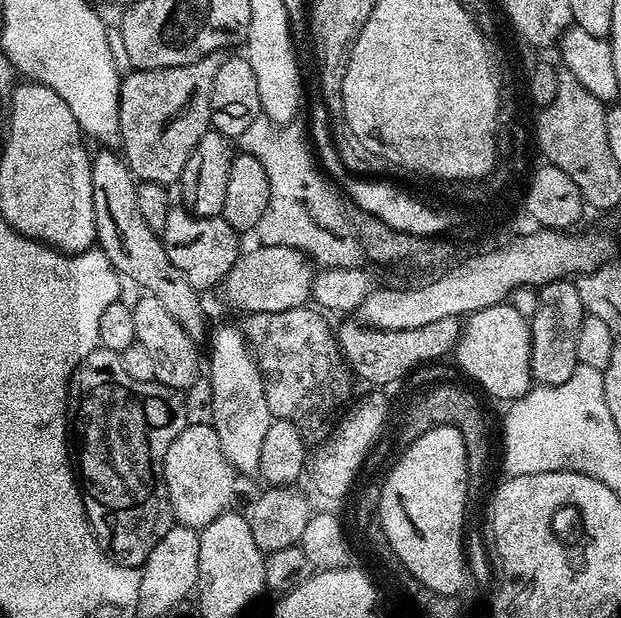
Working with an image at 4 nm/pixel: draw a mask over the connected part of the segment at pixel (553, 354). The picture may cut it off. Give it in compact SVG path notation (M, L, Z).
M561 280L539 287L537 310L530 318L532 327L532 377L541 386L557 386L574 376L578 365L576 349L578 332L586 311L578 294L576 282Z

